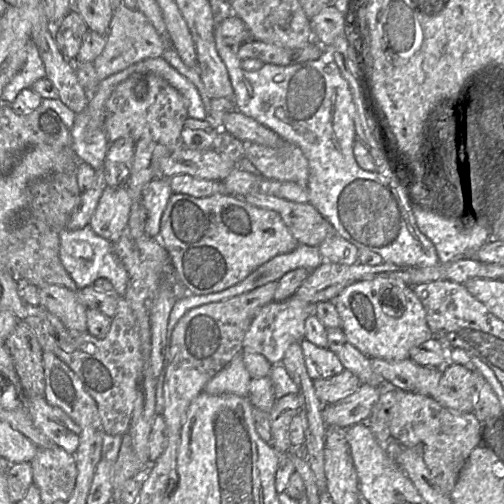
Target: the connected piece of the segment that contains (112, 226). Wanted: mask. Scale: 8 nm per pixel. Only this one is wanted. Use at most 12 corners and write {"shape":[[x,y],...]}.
{"shape":[[106,186],[88,226],[114,241],[126,232],[126,186]]}

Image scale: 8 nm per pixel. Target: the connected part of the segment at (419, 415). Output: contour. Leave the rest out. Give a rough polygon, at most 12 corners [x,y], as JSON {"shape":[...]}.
{"shape":[[389,389],[375,408],[391,437],[423,446],[433,484],[452,493],[489,443],[474,413]]}

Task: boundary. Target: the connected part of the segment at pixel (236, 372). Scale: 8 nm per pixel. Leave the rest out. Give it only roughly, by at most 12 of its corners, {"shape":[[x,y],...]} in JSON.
{"shape":[[239,354],[202,392],[248,397],[252,377]]}

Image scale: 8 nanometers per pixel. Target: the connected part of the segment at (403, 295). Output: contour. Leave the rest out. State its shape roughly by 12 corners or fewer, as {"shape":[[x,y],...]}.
{"shape":[[356,282],[332,301],[369,358],[410,359],[433,338],[413,287]]}

